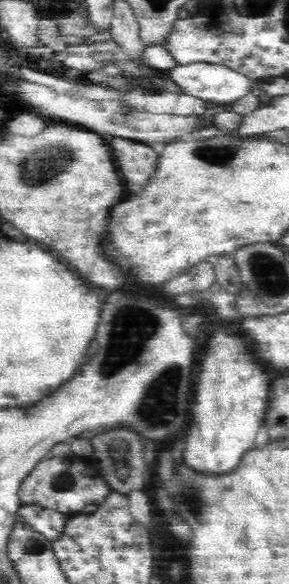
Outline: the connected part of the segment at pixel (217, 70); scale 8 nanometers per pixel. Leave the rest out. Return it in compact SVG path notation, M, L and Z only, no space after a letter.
M180 64L167 75L180 91L216 105L232 106L257 89L256 80L223 65Z

